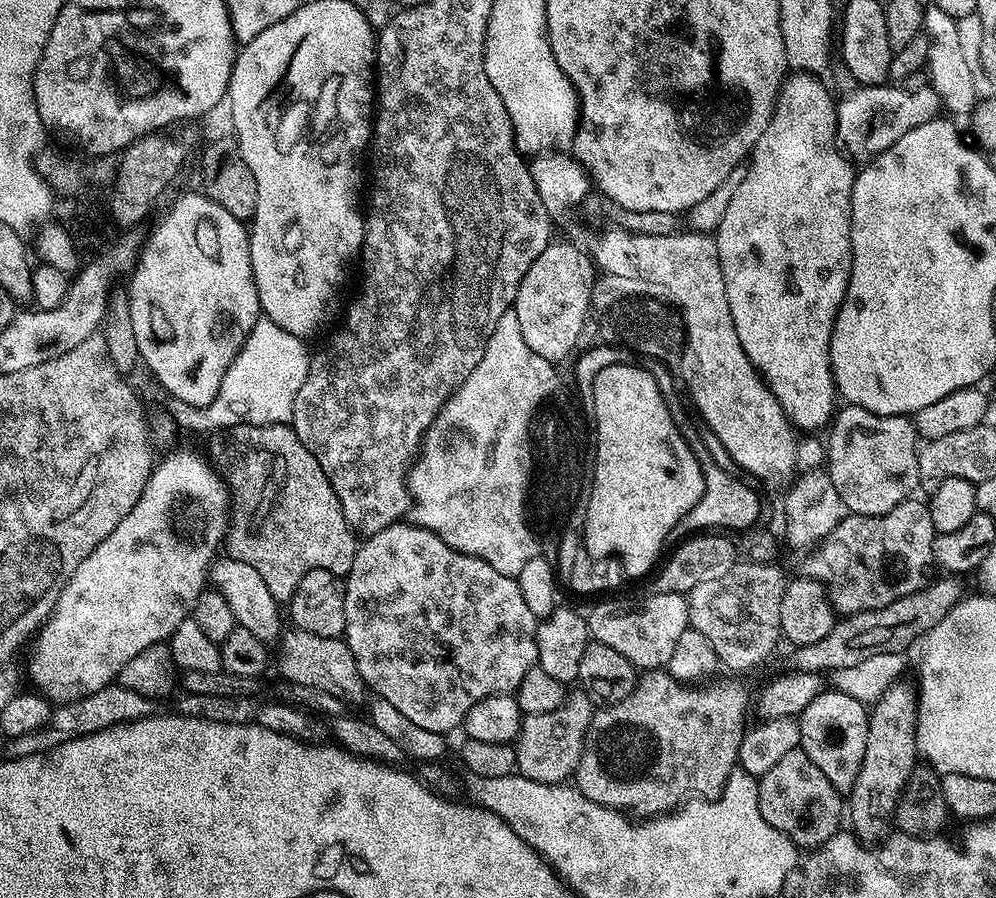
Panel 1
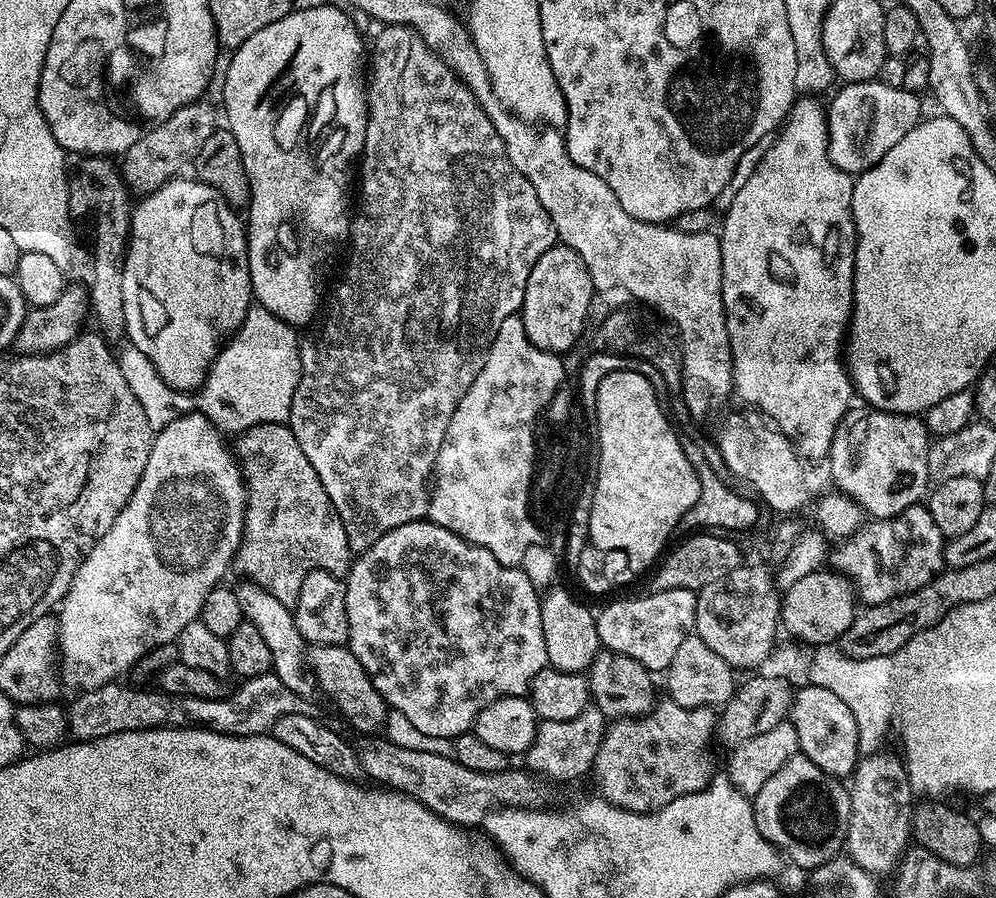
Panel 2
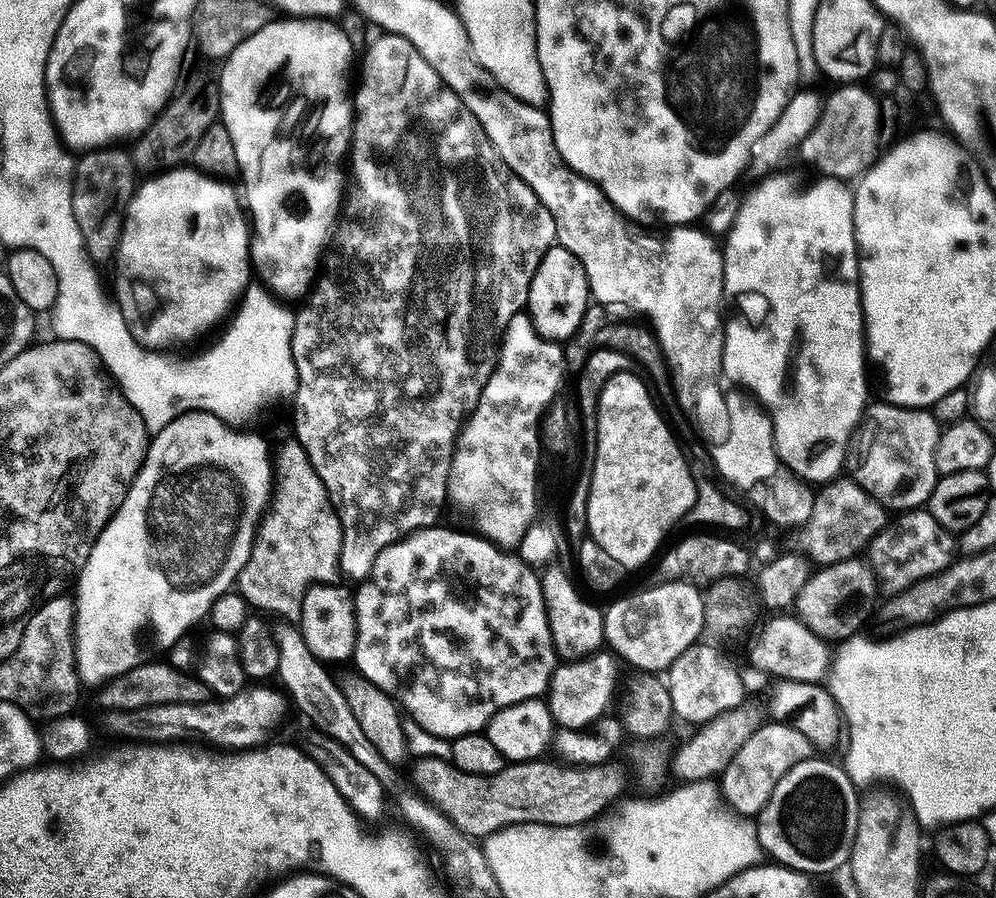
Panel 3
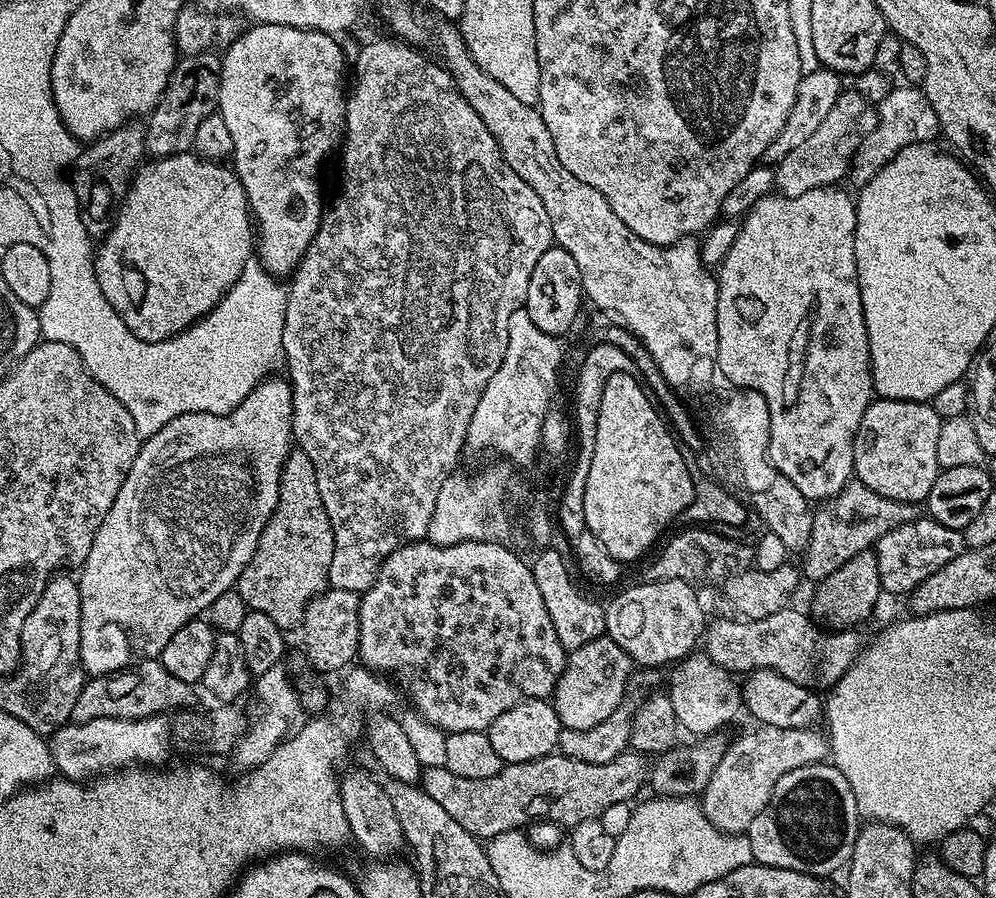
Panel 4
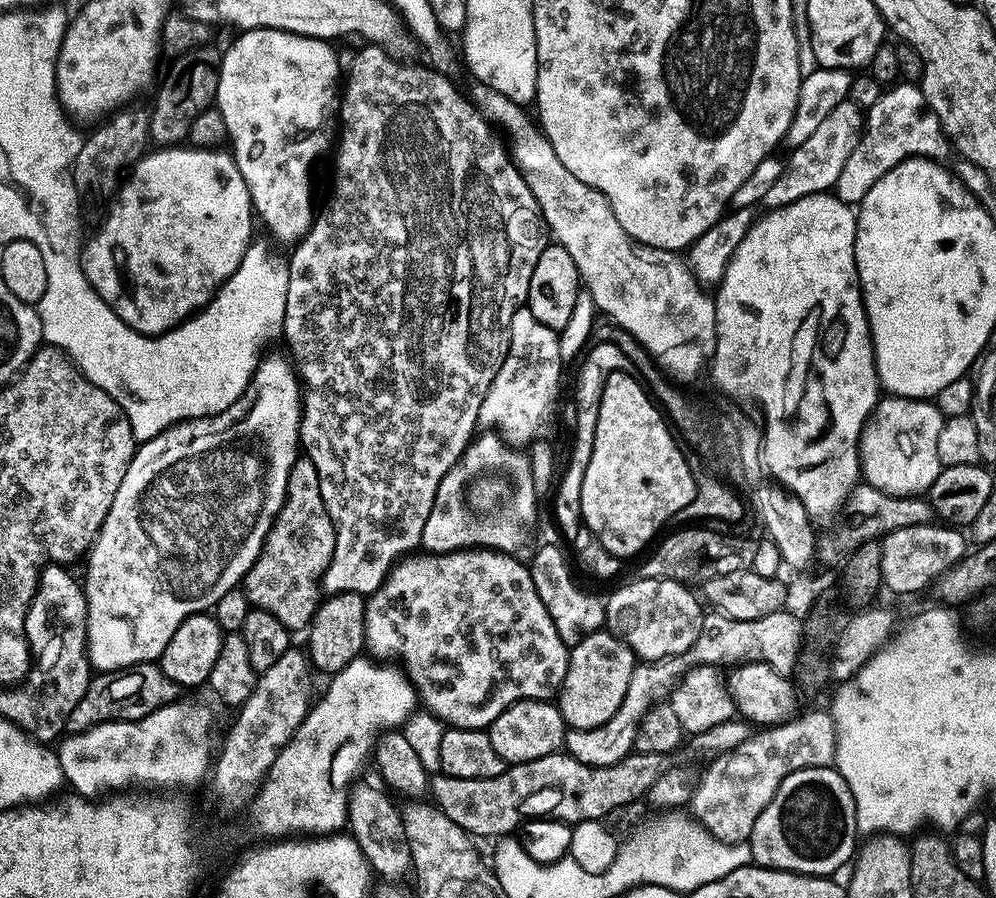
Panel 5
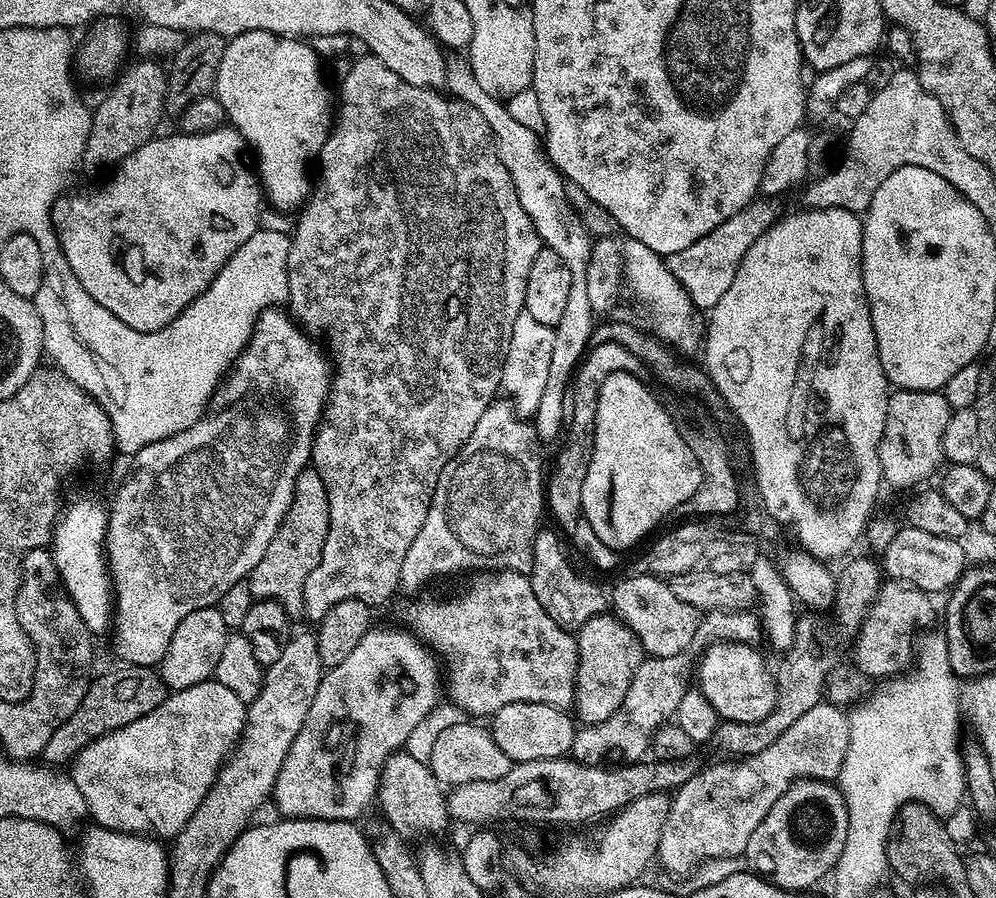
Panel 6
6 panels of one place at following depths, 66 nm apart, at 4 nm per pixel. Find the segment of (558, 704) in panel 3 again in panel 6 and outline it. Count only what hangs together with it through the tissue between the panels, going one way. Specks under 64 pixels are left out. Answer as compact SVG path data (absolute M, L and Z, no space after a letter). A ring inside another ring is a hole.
M601 614L583 624L578 630L576 649L578 670L574 712L578 720L580 715L581 725L600 724L614 715L622 705L630 682L634 681L635 671L645 660L646 653L634 630L626 627L615 614Z

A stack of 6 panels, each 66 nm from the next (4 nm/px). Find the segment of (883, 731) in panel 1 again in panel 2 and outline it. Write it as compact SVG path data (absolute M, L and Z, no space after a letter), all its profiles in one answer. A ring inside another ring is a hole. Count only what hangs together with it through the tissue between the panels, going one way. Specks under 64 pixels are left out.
M880 750L861 757L848 786L851 816L845 851L856 865L875 876L893 873L901 856L907 851L911 841L914 807L912 784L903 759L899 755L883 752Z

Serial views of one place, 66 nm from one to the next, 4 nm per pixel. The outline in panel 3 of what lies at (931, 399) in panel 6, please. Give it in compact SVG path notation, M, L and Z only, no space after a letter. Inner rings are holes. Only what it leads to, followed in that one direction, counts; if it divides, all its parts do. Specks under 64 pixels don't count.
M887 402L869 403L864 415L851 439L846 445L846 472L858 486L883 504L888 510L916 510L927 505L930 494L934 490L938 473L934 466L934 450L938 446L938 438L942 425L927 408L899 408L897 404Z

